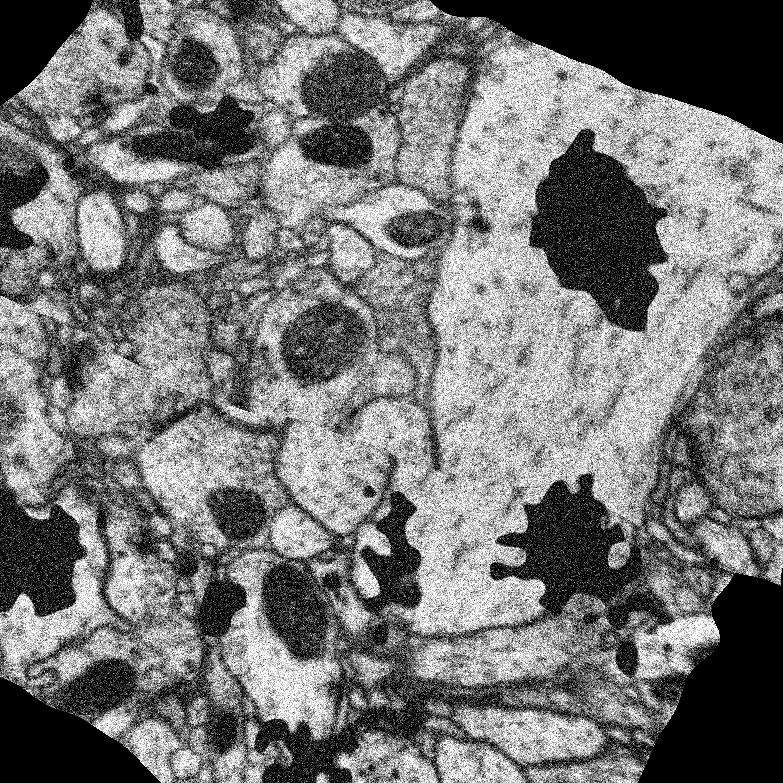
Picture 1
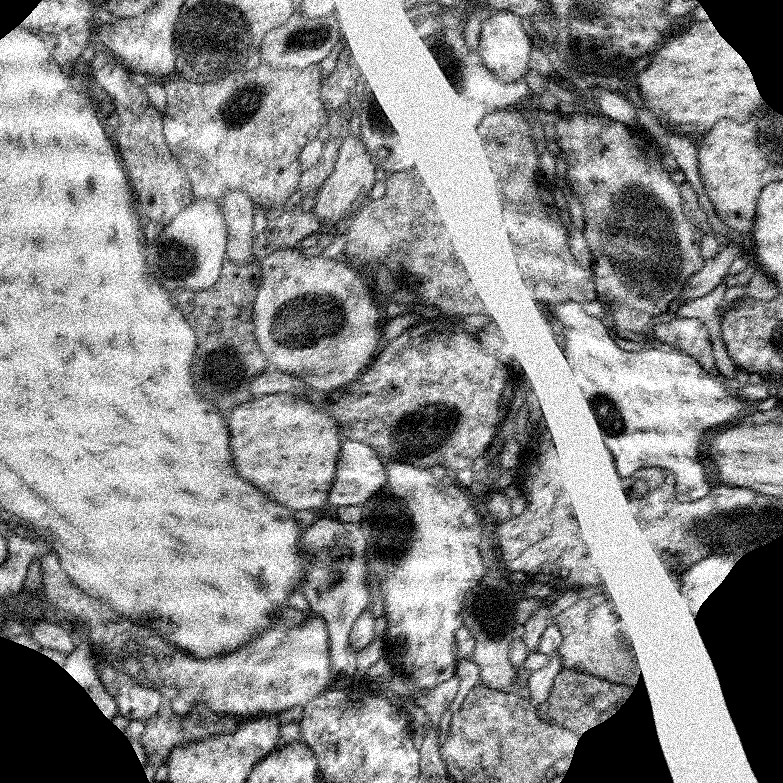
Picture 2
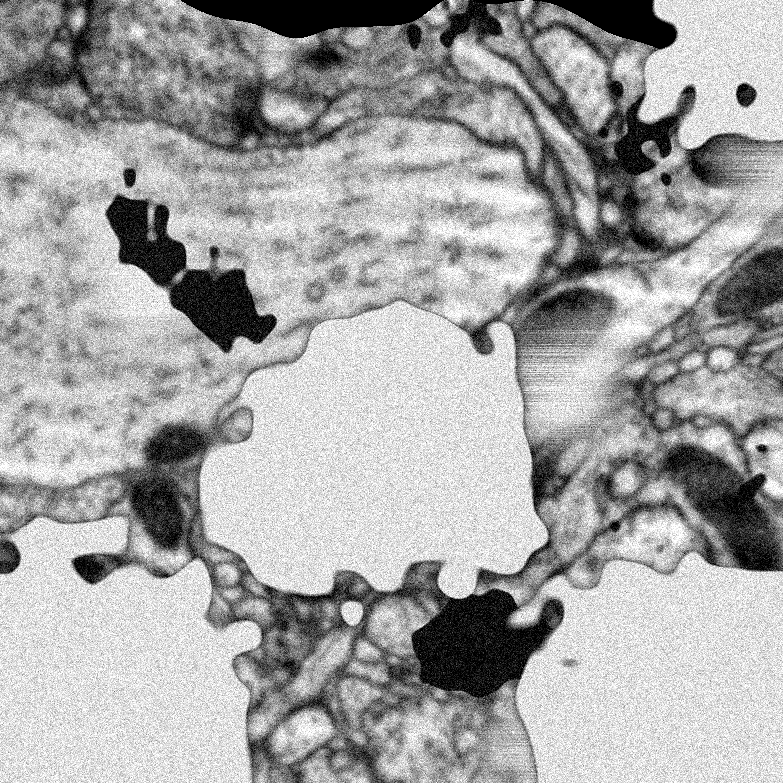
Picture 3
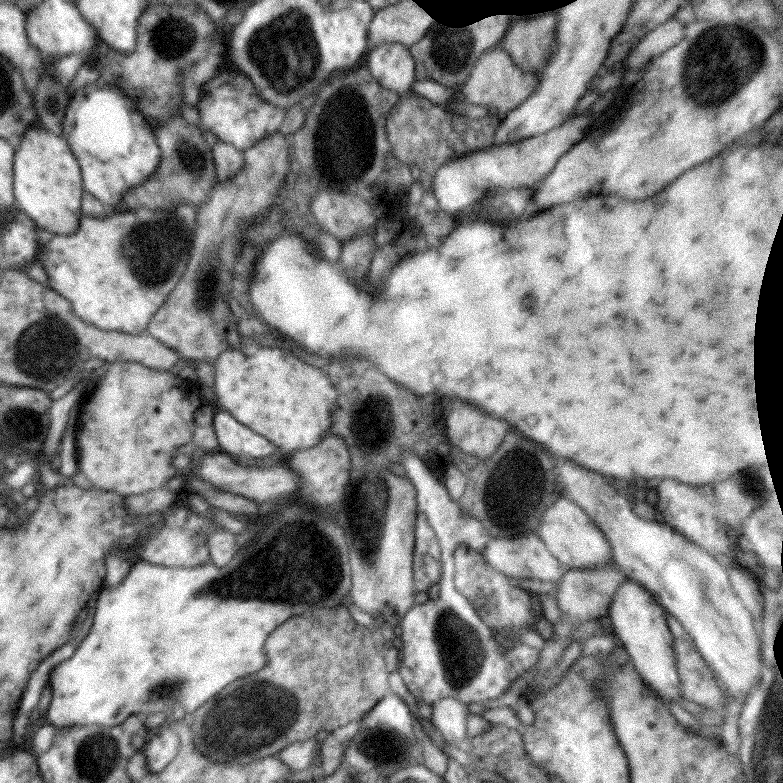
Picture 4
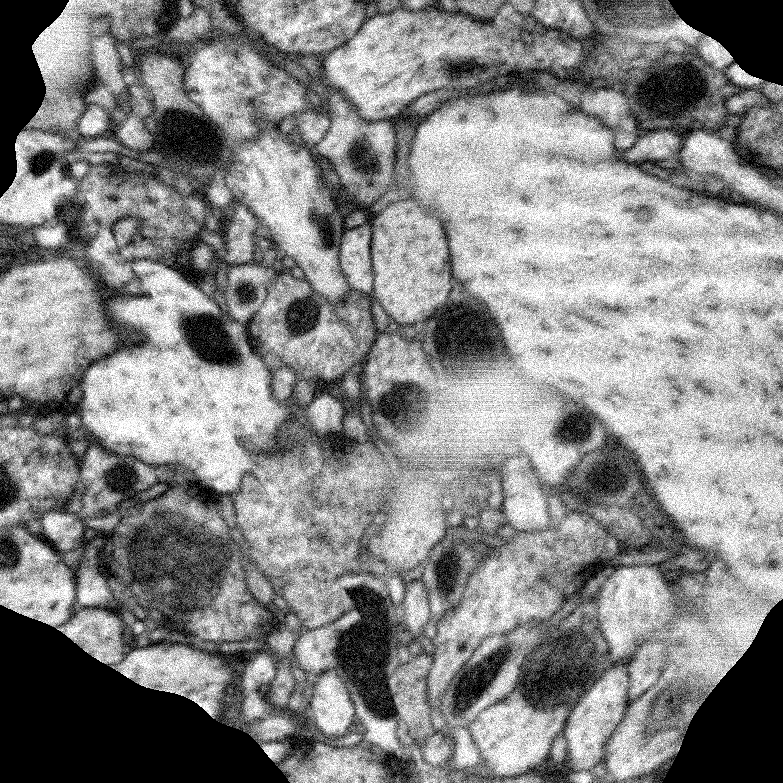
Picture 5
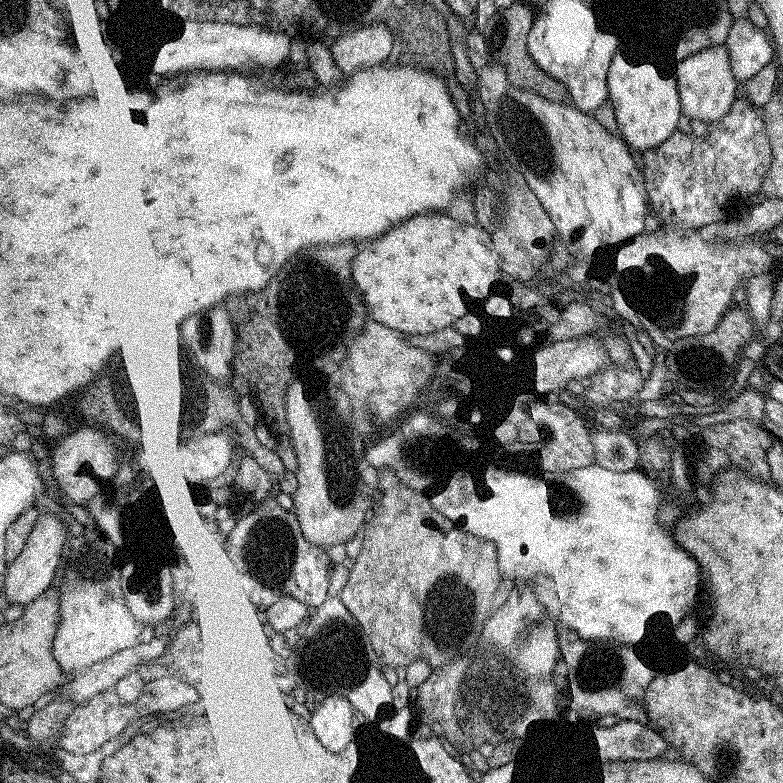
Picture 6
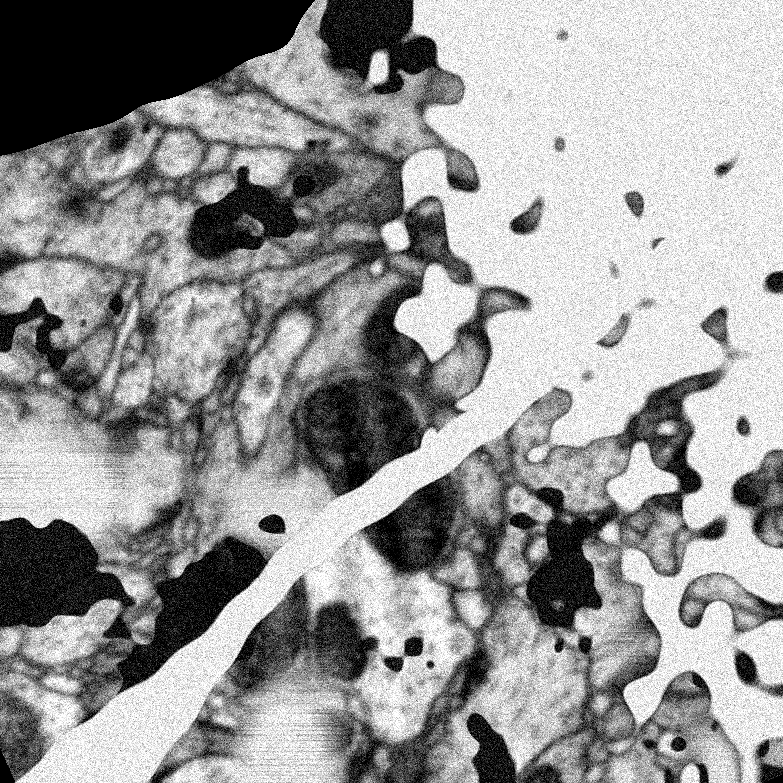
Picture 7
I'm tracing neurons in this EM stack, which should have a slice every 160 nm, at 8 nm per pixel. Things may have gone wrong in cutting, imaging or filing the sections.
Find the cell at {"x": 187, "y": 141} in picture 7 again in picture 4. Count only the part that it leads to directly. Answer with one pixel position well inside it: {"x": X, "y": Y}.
{"x": 641, "y": 624}

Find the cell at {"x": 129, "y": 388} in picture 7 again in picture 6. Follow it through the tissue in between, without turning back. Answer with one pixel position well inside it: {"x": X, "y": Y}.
{"x": 288, "y": 612}

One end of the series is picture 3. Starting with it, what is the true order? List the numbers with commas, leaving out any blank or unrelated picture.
3, 1, 2, 5, 6, 4, 7

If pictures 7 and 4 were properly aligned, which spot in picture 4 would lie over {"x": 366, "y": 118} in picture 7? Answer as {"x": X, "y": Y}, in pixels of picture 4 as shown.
{"x": 553, "y": 404}

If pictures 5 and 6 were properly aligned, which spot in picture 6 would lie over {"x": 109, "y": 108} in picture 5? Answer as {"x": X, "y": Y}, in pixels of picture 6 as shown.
{"x": 777, "y": 383}

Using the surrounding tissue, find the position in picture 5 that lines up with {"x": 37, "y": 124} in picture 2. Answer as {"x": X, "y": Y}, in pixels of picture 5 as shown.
{"x": 752, "y": 526}

